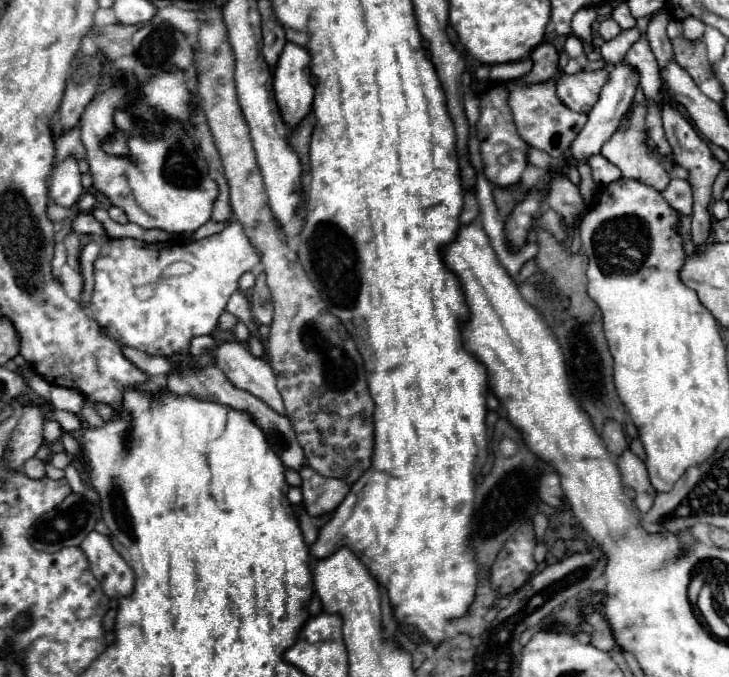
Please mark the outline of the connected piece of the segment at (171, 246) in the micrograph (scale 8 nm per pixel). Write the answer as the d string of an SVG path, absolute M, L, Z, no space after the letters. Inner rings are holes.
M232 221L224 231L206 237L202 241L190 245L178 243L144 243L138 239L106 239L102 243L100 257L94 263L94 291L90 301L90 311L94 321L106 329L108 337L116 343L130 345L138 351L146 351L150 355L166 353L188 353L186 345L190 345L190 337L194 335L210 335L218 323L218 317L224 313L226 303L234 291L238 291L238 279L242 273L252 271L260 263L256 249L250 245L244 229L238 221ZM174 269L170 277L162 277L164 271ZM144 285L154 285L154 293L148 299L138 297L138 289Z

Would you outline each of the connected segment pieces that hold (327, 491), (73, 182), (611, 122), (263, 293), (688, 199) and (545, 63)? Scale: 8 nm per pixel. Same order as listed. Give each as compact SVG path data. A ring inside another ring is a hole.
M306 465L306 469L302 469L300 477L302 477L304 505L306 505L308 513L314 517L334 511L342 503L346 493L350 491L348 483L322 477L320 473L314 473L314 469L310 469L308 465Z
M66 159L54 167L48 185L48 199L62 207L74 207L84 193L80 185L80 171L74 159Z
M624 61L616 63L612 69L610 69L610 77L606 81L606 85L602 87L600 91L600 97L596 101L596 105L592 107L592 111L588 113L588 123L584 125L584 129L578 133L578 137L574 139L572 143L572 149L570 149L570 163L572 159L588 159L590 155L596 155L600 153L600 147L612 137L612 133L618 129L620 125L620 119L622 115L630 109L630 103L634 99L634 93L640 85L640 75L636 73L636 69Z
M264 273L256 277L256 285L250 291L250 305L252 305L252 317L258 323L262 325L272 323L272 301L270 301L270 291L266 289Z
M672 179L662 195L678 213L692 215L692 185L686 179Z
M542 43L532 51L532 59L534 59L534 67L528 75L524 75L522 79L526 83L534 83L534 81L546 81L554 75L556 67L558 67L558 53L554 49L554 45L550 43Z

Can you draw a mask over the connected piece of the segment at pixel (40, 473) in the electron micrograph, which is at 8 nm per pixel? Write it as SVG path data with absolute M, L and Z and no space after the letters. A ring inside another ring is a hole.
M32 457L32 459L28 459L24 463L22 473L28 475L28 477L32 477L32 479L40 479L40 477L44 477L44 465L46 465L44 461L40 461L38 457Z

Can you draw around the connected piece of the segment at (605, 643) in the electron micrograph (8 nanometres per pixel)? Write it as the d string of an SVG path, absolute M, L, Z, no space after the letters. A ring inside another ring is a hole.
M592 611L588 615L588 623L592 623L594 627L594 633L592 633L592 645L602 649L602 651L612 651L612 649L618 649L614 637L612 637L612 631L610 631L610 625L608 621L598 613L598 611Z

